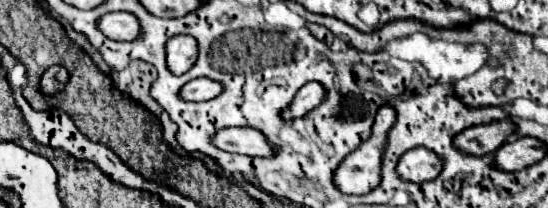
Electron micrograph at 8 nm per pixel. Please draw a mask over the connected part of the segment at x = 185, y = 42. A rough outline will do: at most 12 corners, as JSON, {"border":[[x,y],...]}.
{"border":[[193,36],[167,42],[167,64],[175,74],[195,66],[199,44]]}

